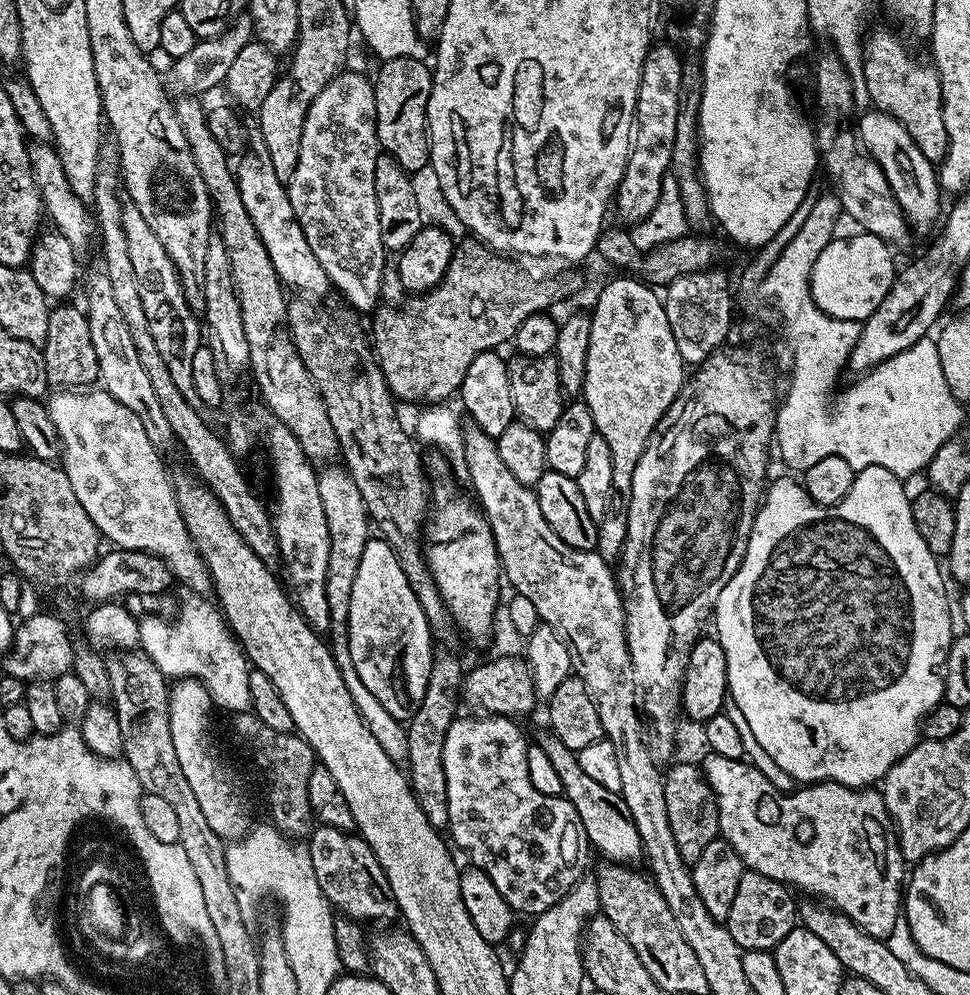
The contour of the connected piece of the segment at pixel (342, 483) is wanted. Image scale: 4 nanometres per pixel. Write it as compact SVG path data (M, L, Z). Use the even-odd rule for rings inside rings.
M330 464L323 467L326 469L323 470L322 468L318 474L318 492L322 496L322 510L325 511L326 526L330 533L330 555L326 580L326 600L330 607L331 622L328 631L328 645L332 649L332 656L335 658L339 673L342 674L342 682L345 683L346 690L350 690L350 698L354 698L354 706L359 710L360 716L364 719L364 725L368 727L370 734L374 734L374 738L378 738L378 746L382 746L382 750L386 750L386 754L390 759L404 762L408 758L407 727L397 717L392 716L390 710L386 710L386 706L382 706L382 702L378 702L378 698L374 698L374 694L370 694L370 690L366 690L366 685L362 683L362 678L359 677L358 670L355 669L353 659L350 656L348 638L350 593L353 590L355 575L358 574L358 565L362 560L362 551L365 549L366 542L370 539L370 517L368 511L365 510L365 503L362 502L361 491L358 490L358 486L352 476L349 475L345 467L334 465Z

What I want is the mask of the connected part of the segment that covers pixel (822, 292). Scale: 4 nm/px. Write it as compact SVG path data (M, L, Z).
M863 238L864 240L840 240L833 239L818 260L814 262L811 278L812 301L827 314L839 320L854 320L863 322L868 319L874 310L878 310L878 302L886 298L886 290L890 290L892 283L898 275L898 264L892 261L893 249L882 240L875 238Z

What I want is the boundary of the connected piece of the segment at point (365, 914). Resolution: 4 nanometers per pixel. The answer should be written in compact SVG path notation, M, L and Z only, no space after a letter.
M320 824L313 827L307 837L306 851L314 866L318 886L337 913L357 922L397 919L398 909L392 897L390 882L386 882L386 874L378 858L374 858L374 850L370 850L359 834Z

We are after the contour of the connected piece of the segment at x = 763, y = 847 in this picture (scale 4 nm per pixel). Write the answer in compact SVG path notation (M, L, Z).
M708 754L705 760L702 760L702 771L704 779L712 788L712 793L716 796L716 805L718 806L718 832L723 839L730 842L730 846L734 846L734 850L742 858L745 869L762 874L766 878L774 878L780 884L787 884L789 889L797 890L801 888L804 892L813 892L813 897L823 898L837 912L841 912L843 916L848 916L856 925L866 934L870 934L875 940L887 941L890 930L894 930L894 922L901 919L902 916L902 889L906 884L906 861L904 855L900 853L900 845L896 842L888 844L888 836L890 840L890 821L887 815L868 816L868 808L864 805L864 800L859 791L854 788L847 788L841 784L835 784L829 780L800 786L791 794L774 794L772 783L766 778L766 774L762 774L753 764L749 764L744 760L727 760L715 754Z

